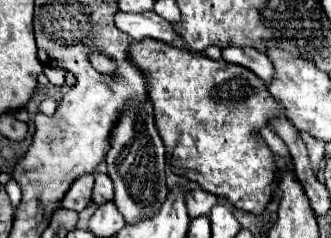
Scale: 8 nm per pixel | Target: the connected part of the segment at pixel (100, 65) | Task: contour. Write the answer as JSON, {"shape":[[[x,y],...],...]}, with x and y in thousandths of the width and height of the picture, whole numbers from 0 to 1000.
{"shape":[[[275,223],[275,265],[287,273],[287,290],[293,298],[305,298],[305,307],[341,307],[341,256],[329,265],[323,248],[329,239],[311,239],[311,223]]]}

